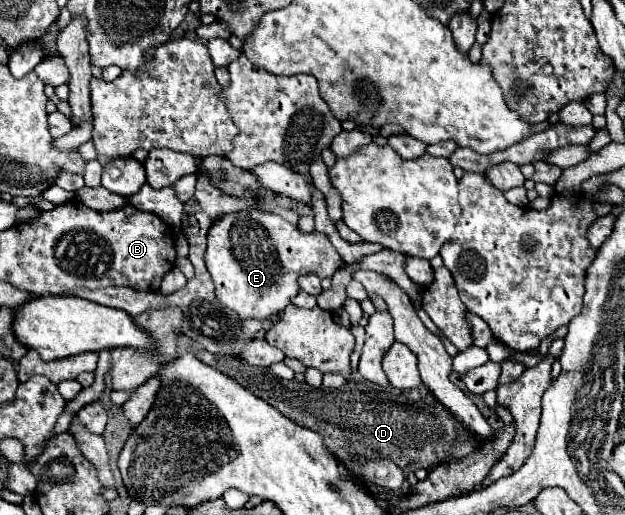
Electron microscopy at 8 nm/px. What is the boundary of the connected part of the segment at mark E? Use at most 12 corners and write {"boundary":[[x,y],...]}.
{"boundary":[[260,210],[218,218],[204,262],[240,320],[284,312],[344,260]]}

